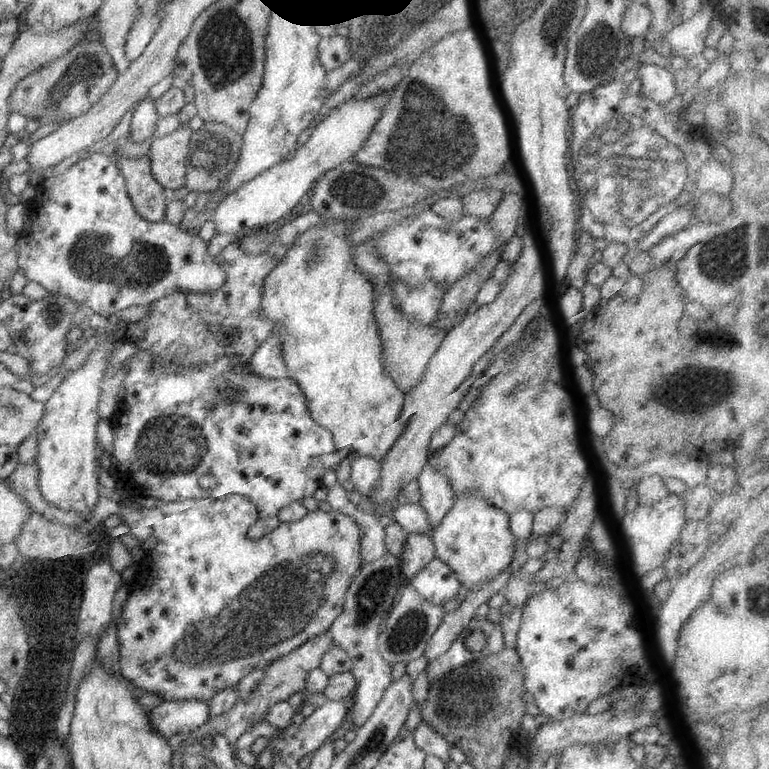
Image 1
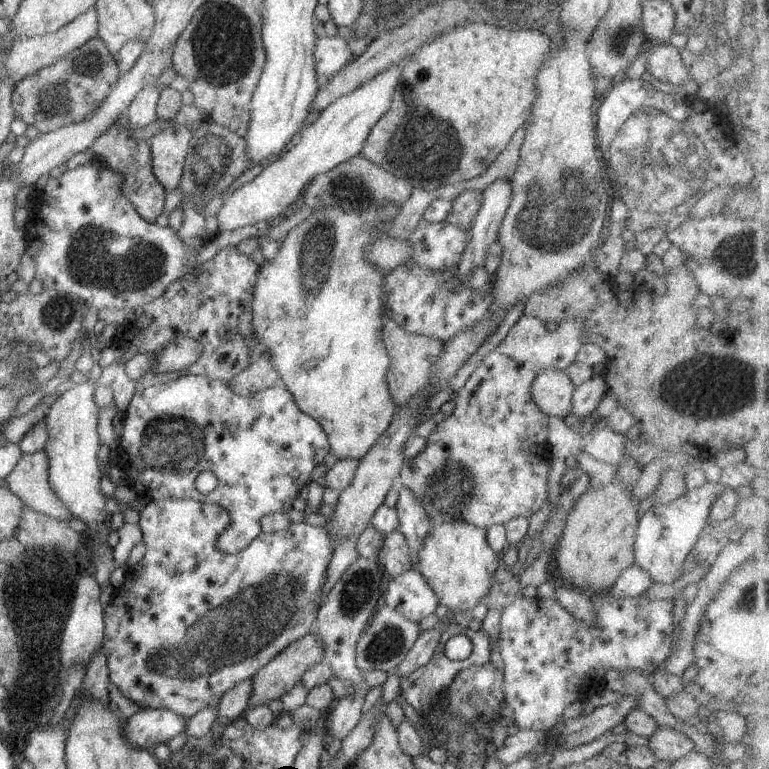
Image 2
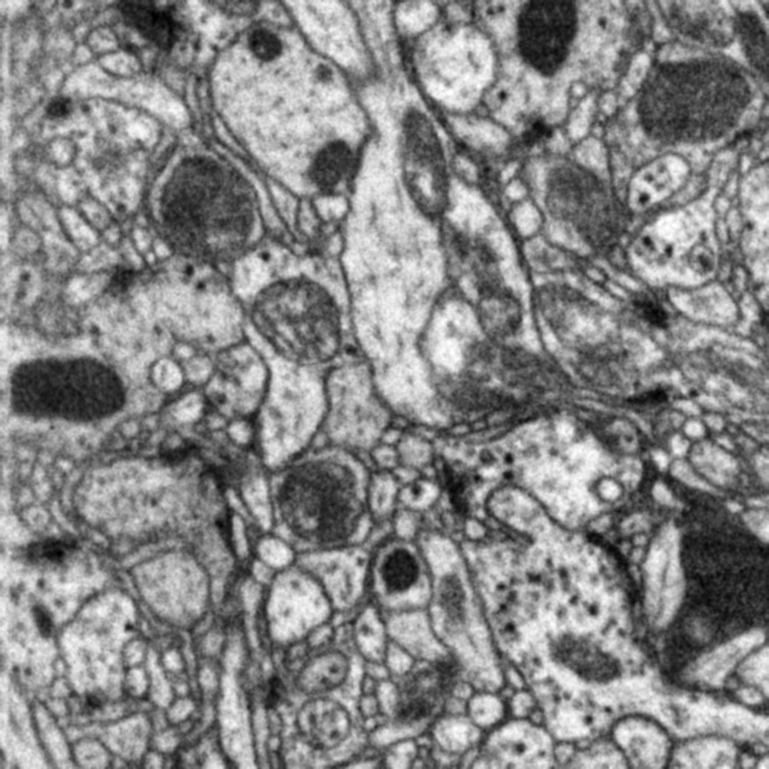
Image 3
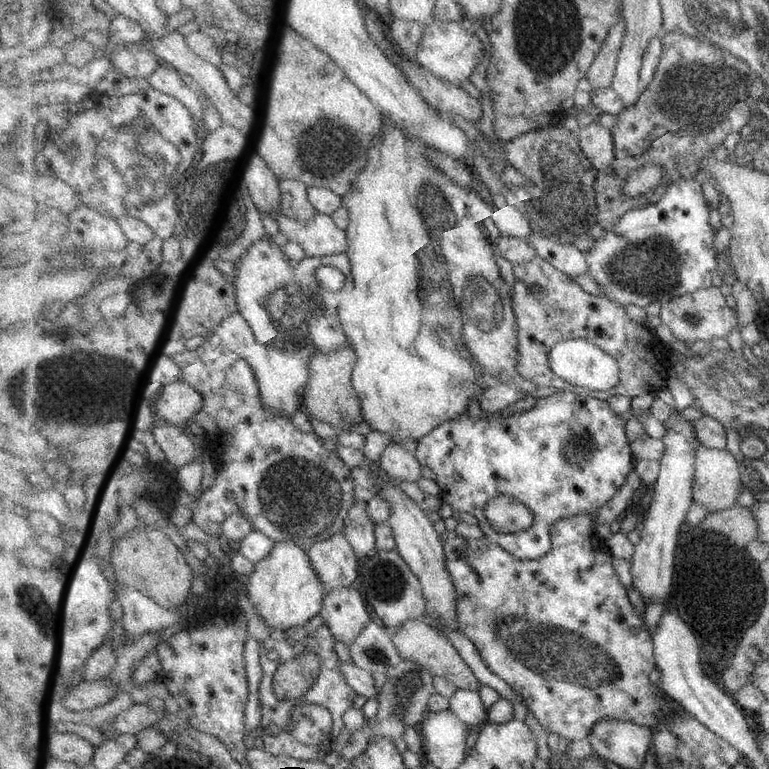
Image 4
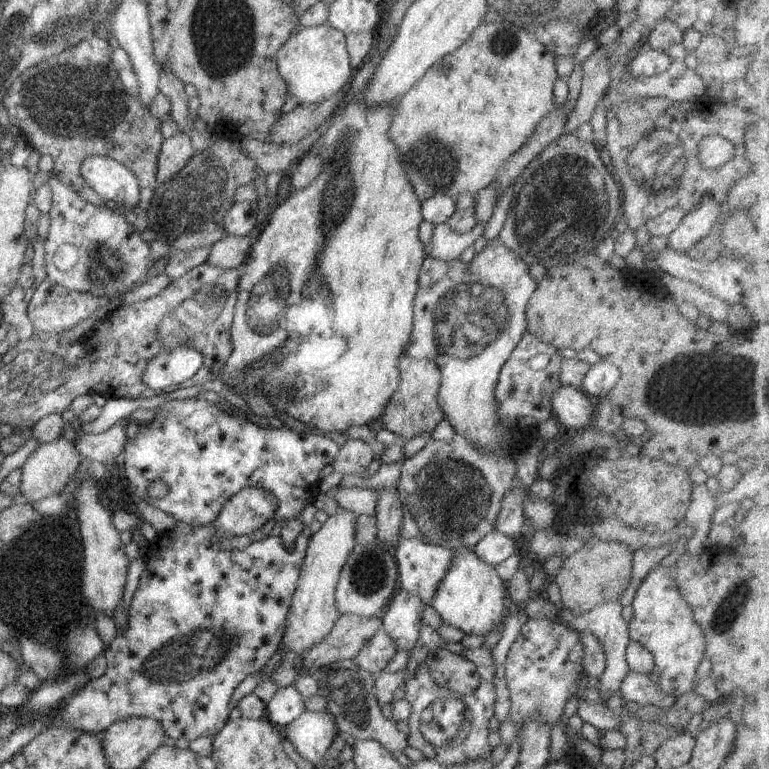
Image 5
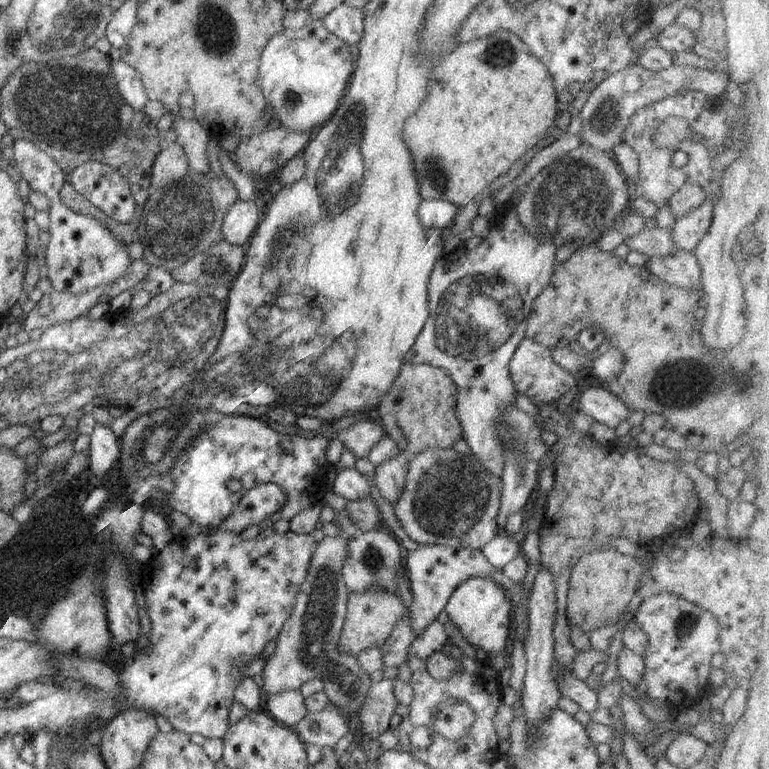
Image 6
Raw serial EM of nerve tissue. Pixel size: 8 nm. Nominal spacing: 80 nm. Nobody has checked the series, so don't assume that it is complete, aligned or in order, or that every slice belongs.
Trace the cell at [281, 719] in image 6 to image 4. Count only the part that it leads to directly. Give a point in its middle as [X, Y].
[466, 706]

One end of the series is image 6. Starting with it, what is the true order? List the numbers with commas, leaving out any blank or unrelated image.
6, 3, 5, 4, 2, 1

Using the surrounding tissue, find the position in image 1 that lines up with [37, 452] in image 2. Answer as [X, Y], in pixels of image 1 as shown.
[33, 455]

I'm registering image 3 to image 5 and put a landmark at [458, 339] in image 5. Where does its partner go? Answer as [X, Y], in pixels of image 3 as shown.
[310, 339]

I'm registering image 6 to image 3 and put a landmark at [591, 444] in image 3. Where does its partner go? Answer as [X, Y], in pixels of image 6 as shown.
[171, 450]

